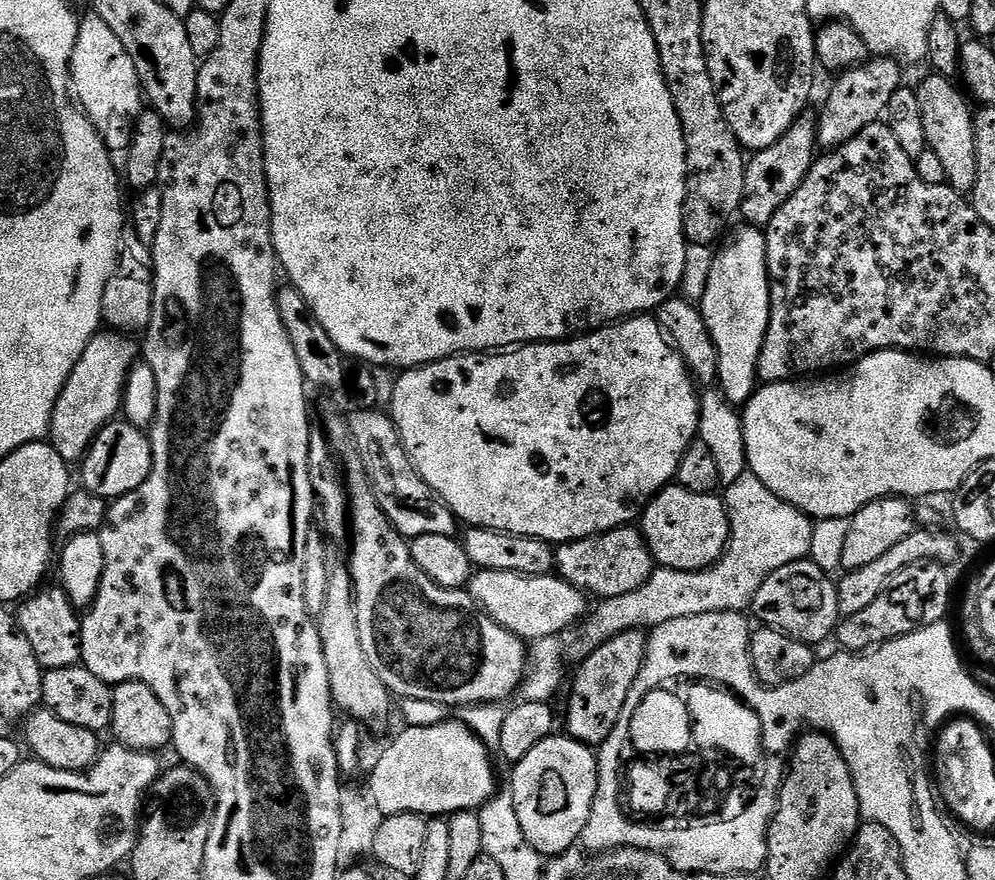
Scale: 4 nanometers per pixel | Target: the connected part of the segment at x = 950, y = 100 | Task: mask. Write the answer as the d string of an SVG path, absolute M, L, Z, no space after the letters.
M928 74L921 82L920 88L915 89L915 94L922 106L922 130L926 130L928 148L938 154L938 159L942 161L947 183L957 192L968 194L971 193L978 174L976 122L973 109L968 109L969 97L952 83L947 76Z

